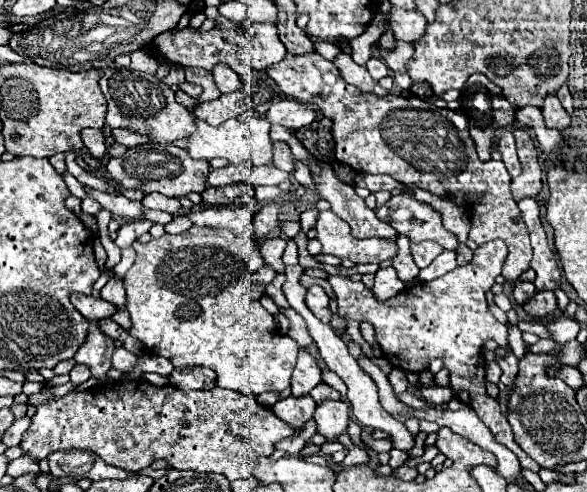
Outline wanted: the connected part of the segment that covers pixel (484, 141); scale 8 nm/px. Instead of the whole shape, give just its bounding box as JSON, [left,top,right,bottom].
[460,73,516,161]

